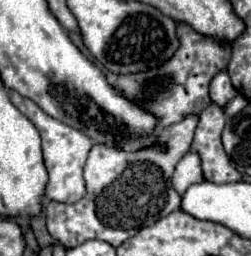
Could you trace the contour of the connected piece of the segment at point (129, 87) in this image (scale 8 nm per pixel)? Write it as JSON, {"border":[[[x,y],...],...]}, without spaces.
{"border":[[[185,23],[177,25],[177,37],[179,37],[179,49],[171,59],[167,59],[155,69],[119,75],[113,83],[113,87],[119,93],[123,93],[123,97],[139,105],[143,111],[151,113],[159,121],[159,127],[169,127],[173,123],[179,123],[183,121],[183,117],[187,117],[187,113],[199,115],[207,105],[211,105],[209,83],[219,71],[227,67],[231,59],[229,45],[221,45],[211,37],[203,37]]]}

